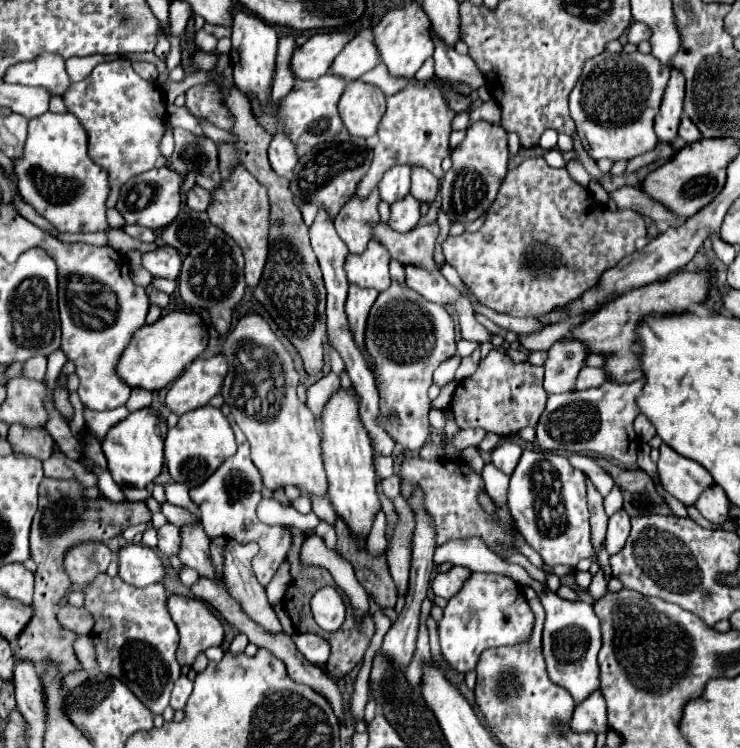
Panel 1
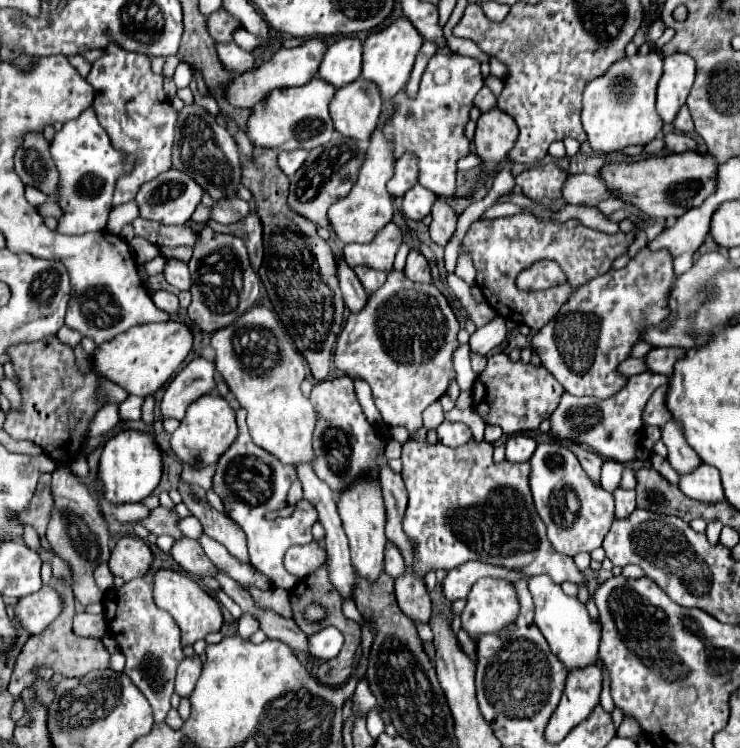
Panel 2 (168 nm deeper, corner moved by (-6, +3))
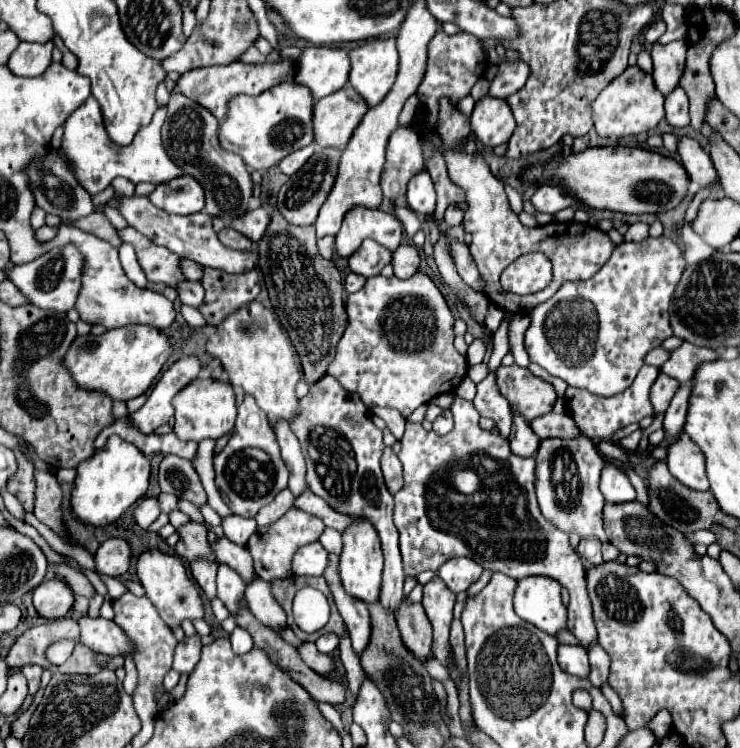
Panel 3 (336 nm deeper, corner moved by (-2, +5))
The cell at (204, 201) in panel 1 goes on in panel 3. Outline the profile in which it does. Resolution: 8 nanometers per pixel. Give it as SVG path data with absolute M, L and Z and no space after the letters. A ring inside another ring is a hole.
M258 208L258 210L250 210L250 212L244 212L242 216L234 218L232 220L232 228L242 232L244 236L248 236L252 242L258 242L266 230L270 222L270 214L266 208Z

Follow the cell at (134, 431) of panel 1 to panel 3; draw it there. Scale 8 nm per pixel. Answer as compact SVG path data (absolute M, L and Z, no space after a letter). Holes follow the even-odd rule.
M110 436L106 446L96 450L88 460L78 464L78 476L72 490L72 508L76 516L94 526L104 526L118 520L136 500L148 490L150 460L130 442Z

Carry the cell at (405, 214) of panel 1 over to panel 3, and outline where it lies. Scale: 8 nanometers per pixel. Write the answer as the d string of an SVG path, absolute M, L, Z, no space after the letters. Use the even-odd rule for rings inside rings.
M420 172L408 182L408 208L418 214L432 214L436 208L436 196L434 196L434 184L430 180L430 174Z

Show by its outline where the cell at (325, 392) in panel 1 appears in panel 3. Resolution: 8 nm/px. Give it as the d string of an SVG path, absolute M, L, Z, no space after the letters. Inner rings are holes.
M324 376L322 380L314 382L308 396L300 400L300 406L304 412L300 412L290 428L300 440L302 454L306 458L306 482L310 490L316 496L324 498L334 510L350 516L362 516L376 526L384 552L380 602L384 604L384 608L396 610L400 600L404 598L402 584L406 576L398 550L398 530L392 522L394 500L386 490L380 472L380 456L384 450L382 430L374 426L372 414L362 404L362 400L356 394L346 392L346 388L342 388L342 384L334 380L334 376Z

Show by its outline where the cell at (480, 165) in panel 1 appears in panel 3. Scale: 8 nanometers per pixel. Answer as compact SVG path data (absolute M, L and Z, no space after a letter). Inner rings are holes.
M484 96L476 102L476 108L470 116L472 132L484 146L500 146L506 144L516 128L514 116L506 100Z

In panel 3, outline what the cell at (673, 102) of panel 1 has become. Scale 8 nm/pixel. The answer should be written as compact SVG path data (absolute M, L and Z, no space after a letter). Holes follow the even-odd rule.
M676 40L670 44L654 44L652 46L652 62L654 62L654 84L662 96L668 96L674 88L678 88L678 80L686 70L686 42Z

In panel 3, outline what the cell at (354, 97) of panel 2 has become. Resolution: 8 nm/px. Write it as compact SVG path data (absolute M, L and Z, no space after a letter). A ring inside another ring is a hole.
M352 86L324 96L314 104L314 136L320 146L346 148L356 126L368 112L366 100L362 100Z

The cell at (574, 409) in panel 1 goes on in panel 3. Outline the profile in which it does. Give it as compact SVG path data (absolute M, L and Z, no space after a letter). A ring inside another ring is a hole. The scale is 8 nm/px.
M642 366L634 384L626 390L626 392L620 392L616 396L610 396L610 398L602 398L602 396L594 396L586 390L578 390L574 386L568 386L564 398L566 398L566 410L568 414L574 418L574 422L578 424L580 432L584 436L588 436L590 440L598 442L598 440L612 440L612 436L622 430L624 426L632 424L632 422L640 422L642 418L646 416L652 416L654 410L650 406L650 400L648 400L648 394L650 394L650 386L654 384L654 380L658 378L660 370L656 366Z

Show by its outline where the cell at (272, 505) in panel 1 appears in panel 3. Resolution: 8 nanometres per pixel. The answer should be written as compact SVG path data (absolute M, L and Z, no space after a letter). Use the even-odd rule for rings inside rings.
M326 528L326 530L320 534L318 542L320 542L328 552L336 552L336 554L340 554L340 550L342 550L342 538L340 538L340 534L338 534L336 530Z

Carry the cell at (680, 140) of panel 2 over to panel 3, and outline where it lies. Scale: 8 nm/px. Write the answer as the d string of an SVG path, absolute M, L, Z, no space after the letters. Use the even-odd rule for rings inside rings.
M678 136L678 156L686 166L686 172L690 174L692 182L696 182L700 188L716 180L712 160L708 152L698 144L698 140L688 136Z

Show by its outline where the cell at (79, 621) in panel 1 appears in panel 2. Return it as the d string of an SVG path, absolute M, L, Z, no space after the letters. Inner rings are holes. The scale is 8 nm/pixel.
M76 614L74 616L74 632L82 638L104 638L108 634L108 624L102 616L94 614Z

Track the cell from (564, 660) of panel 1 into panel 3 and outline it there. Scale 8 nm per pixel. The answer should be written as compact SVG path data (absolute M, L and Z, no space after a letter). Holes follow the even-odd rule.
M526 576L514 596L516 614L550 636L568 630L568 610L560 600L560 584L548 576Z

